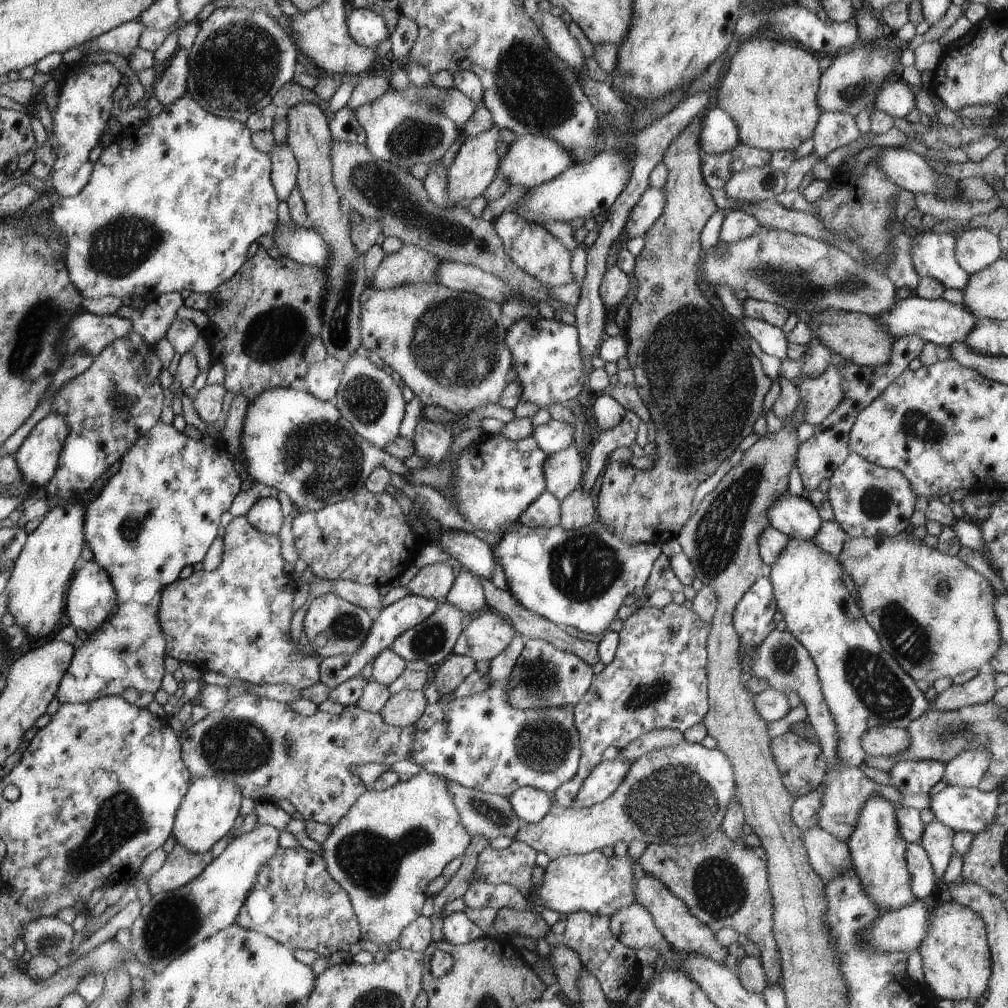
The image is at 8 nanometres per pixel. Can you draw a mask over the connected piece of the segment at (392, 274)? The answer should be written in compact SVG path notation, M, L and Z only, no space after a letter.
M402 245L397 253L384 257L370 284L375 289L435 281L440 262L436 255L414 245Z

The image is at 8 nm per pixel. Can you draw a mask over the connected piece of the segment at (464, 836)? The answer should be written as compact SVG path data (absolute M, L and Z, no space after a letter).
M421 769L418 775L408 781L398 781L385 791L367 789L321 844L326 870L347 894L352 892L351 904L356 904L356 912L360 912L359 924L364 924L364 940L378 945L398 940L408 924L420 916L426 900L426 886L442 874L450 860L464 854L470 846L470 836L460 822L447 782L443 777Z

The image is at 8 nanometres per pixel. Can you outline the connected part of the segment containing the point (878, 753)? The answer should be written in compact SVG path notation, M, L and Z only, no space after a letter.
M878 726L863 734L861 747L868 757L893 757L906 751L910 743L907 728Z

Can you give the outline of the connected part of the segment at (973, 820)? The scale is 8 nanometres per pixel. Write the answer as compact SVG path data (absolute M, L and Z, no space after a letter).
M947 785L936 794L929 793L929 808L934 813L934 820L948 825L955 832L975 835L993 821L1000 791Z

